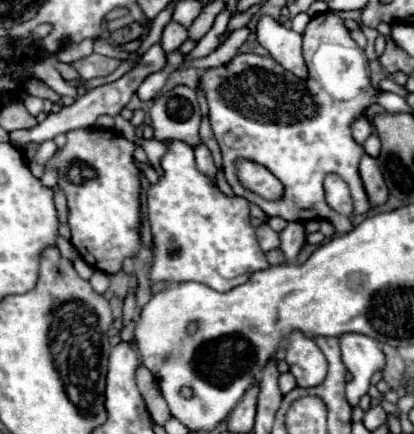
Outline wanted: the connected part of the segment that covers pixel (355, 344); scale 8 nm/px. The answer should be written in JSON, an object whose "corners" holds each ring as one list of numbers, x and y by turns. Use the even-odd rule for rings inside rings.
{"corners":[[359,333,341,335,341,353,345,367,353,375,353,381,347,383,347,401,353,407,353,395,365,395,373,373,383,369,385,353,377,339]]}

